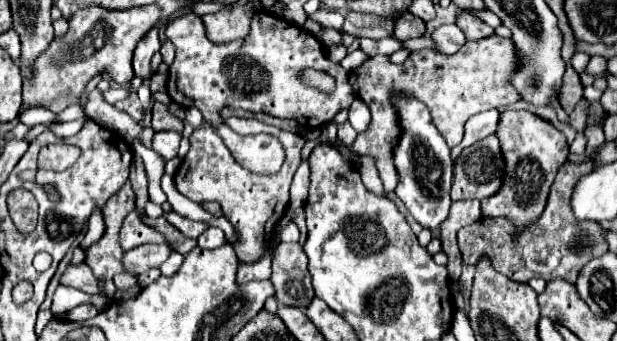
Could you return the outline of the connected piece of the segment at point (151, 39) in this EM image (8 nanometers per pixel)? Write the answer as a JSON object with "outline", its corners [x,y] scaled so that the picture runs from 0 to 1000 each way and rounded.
{"outline":[[[250,76],[246,88],[240,88],[240,100],[224,123],[224,135],[217,147],[217,211],[224,223],[230,223],[230,229],[240,223],[243,170],[256,147],[259,147],[259,111],[256,111],[256,82]]]}

